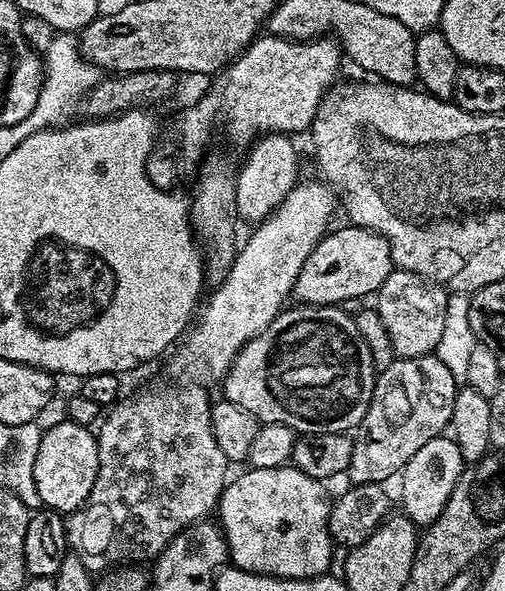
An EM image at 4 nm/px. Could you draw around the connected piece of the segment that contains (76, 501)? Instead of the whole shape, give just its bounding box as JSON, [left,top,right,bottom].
[35,419,98,515]

